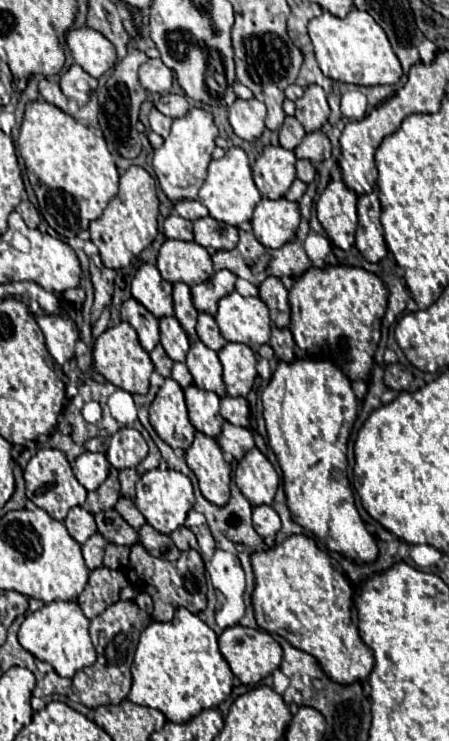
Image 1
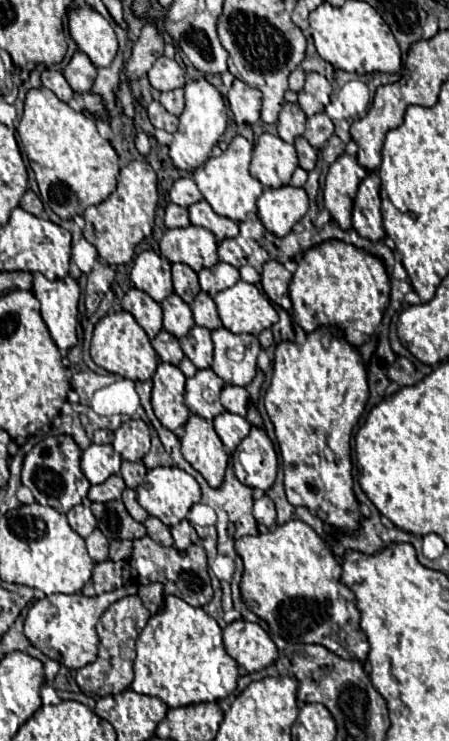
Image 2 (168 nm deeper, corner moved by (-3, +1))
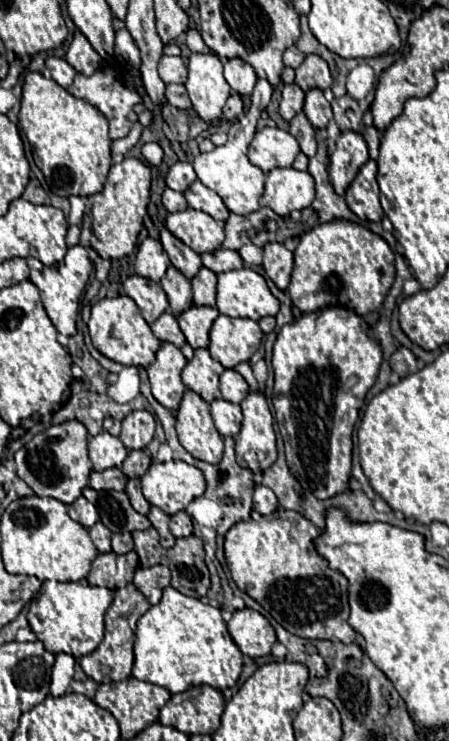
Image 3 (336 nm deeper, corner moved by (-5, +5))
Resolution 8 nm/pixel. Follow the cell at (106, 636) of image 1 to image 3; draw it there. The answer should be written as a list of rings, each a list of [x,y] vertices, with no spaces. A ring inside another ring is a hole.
[[[127,583],[121,589],[115,589],[115,599],[105,613],[105,637],[93,653],[81,657],[81,669],[85,671],[87,677],[95,679],[97,683],[115,683],[115,681],[123,681],[131,675],[135,623],[149,607],[151,607],[151,603],[145,599],[145,595],[141,591],[137,591],[137,587],[133,583]]]

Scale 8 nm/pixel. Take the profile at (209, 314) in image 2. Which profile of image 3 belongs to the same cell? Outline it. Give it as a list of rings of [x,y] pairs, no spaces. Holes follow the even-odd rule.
[[[201,267],[199,273],[191,279],[193,285],[193,303],[195,305],[215,305],[215,285],[217,285],[217,275]]]

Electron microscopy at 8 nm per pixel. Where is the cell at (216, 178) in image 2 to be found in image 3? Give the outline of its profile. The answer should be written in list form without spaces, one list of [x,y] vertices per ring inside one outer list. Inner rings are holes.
[[[259,77],[253,93],[251,93],[251,107],[245,113],[245,119],[239,119],[229,127],[227,143],[221,145],[221,147],[215,147],[209,153],[197,155],[195,161],[193,161],[193,169],[199,177],[199,181],[203,185],[207,185],[209,189],[213,189],[223,199],[227,209],[231,213],[237,213],[237,215],[249,215],[249,213],[253,213],[261,207],[259,201],[261,201],[261,195],[263,195],[265,173],[247,159],[247,149],[249,149],[249,143],[255,135],[257,119],[259,119],[261,111],[267,107],[267,103],[271,101],[271,93],[273,93],[273,85],[267,79]]]

